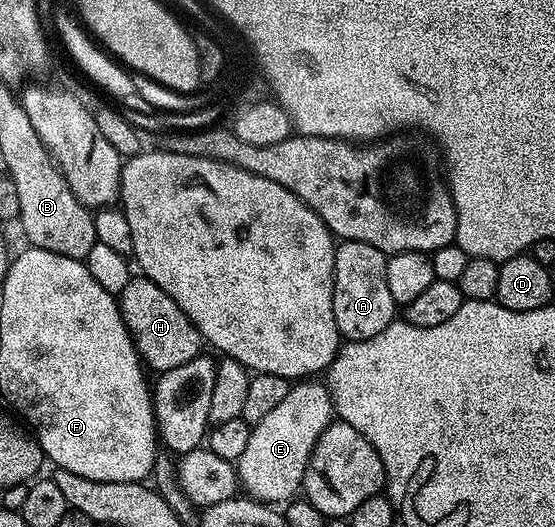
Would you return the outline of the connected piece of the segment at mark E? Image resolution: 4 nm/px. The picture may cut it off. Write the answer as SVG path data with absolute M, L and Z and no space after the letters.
M298 381L293 384L288 393L288 397L284 397L284 401L280 401L280 405L276 405L276 409L271 409L270 412L264 417L264 421L253 424L250 429L250 436L248 437L248 446L244 448L244 453L240 453L240 457L236 460L236 468L238 481L241 490L245 492L251 499L257 499L259 503L268 503L271 505L285 505L295 498L302 490L302 478L306 472L306 466L310 460L310 454L314 452L314 446L316 441L320 437L320 433L324 433L324 429L335 418L336 412L334 409L334 403L330 399L330 388L325 382L322 381Z

